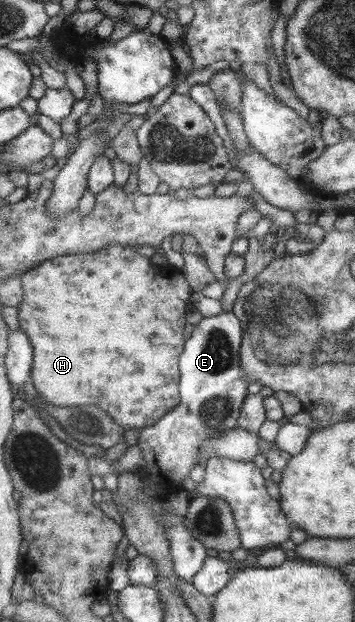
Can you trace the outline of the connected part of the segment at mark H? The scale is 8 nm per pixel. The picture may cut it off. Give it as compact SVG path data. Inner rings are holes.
M110 245L88 254L71 254L45 260L37 267L27 271L21 277L24 283L25 297L19 304L21 330L23 330L34 348L36 348L36 362L34 362L33 384L40 390L46 403L64 408L64 406L82 406L82 404L94 404L108 412L108 416L114 418L116 424L120 424L124 430L152 427L170 414L181 404L181 358L185 352L188 340L184 337L186 328L186 306L193 300L194 290L186 278L182 269L159 269L146 257L132 249L132 245Z

